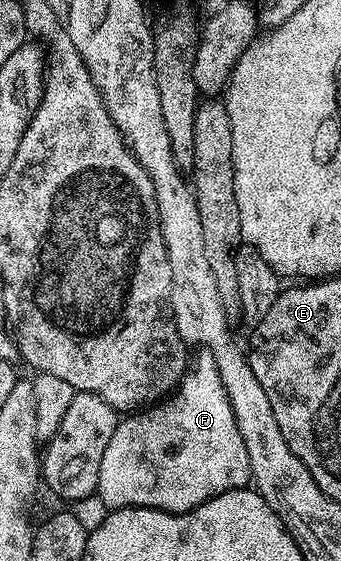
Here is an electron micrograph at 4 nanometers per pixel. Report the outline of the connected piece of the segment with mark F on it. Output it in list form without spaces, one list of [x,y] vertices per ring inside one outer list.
[[[201,351],[197,358],[190,360],[187,365],[188,372],[181,379],[181,384],[173,390],[172,394],[140,411],[130,412],[122,416],[117,422],[115,433],[107,444],[103,454],[103,461],[99,468],[99,479],[96,494],[101,497],[109,511],[115,509],[161,509],[164,513],[186,513],[199,507],[207,499],[215,495],[223,495],[232,489],[243,489],[250,484],[249,460],[247,459],[247,446],[243,443],[243,435],[239,435],[239,427],[235,423],[235,415],[231,411],[231,403],[227,399],[227,391],[223,387],[223,379],[219,379],[219,371],[215,367],[215,359],[208,351]]]

